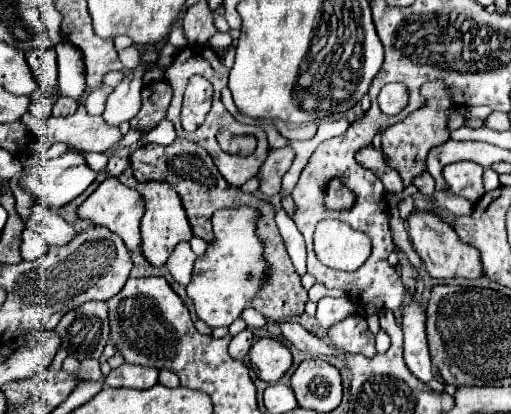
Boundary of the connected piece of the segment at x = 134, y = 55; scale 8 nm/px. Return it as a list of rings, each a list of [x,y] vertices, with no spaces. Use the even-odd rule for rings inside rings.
[[[128,47],[128,49],[120,51],[118,55],[120,55],[120,61],[122,61],[126,73],[128,73],[128,71],[134,71],[134,69],[140,65],[140,51],[138,51],[138,49]]]

